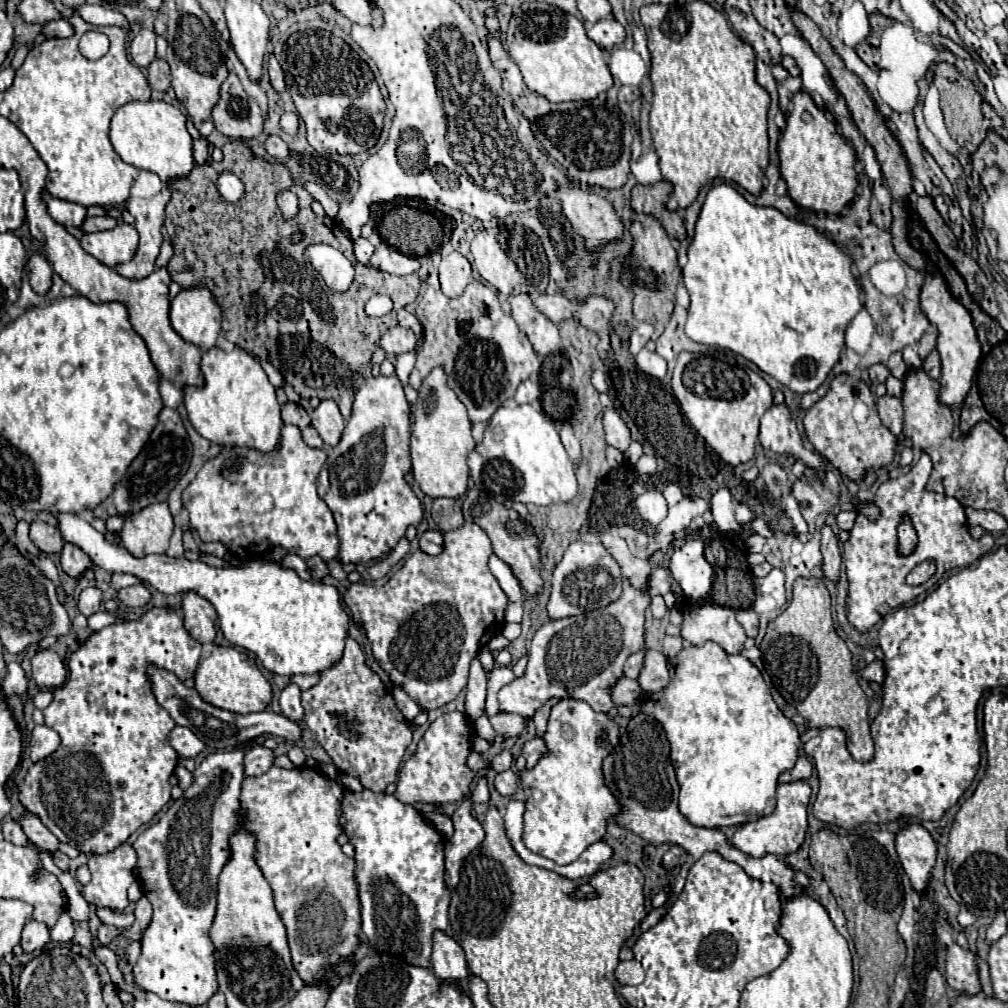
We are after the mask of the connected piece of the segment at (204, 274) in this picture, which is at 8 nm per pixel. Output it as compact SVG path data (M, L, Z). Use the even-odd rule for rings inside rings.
M229 141L223 145L221 163L207 159L193 169L189 179L171 183L165 229L173 245L173 257L167 271L183 289L207 287L211 291L223 311L221 335L239 347L243 347L241 309L269 307L265 319L269 319L267 351L271 363L301 397L333 399L341 415L349 419L357 383L371 361L379 337L397 325L397 311L417 299L421 279L417 273L397 277L361 265L353 255L353 241L337 227L335 219L317 217L311 211L311 203L313 197L301 185L295 185L283 163L251 157L251 149L245 143ZM223 171L237 175L245 185L245 193L237 203L223 201L217 191L217 177ZM283 189L297 193L299 217L295 223L285 221L277 209L275 197ZM299 231L303 239L297 243L289 241ZM309 243L329 243L351 259L355 281L345 293L331 291L321 275L305 261L303 251ZM377 293L389 295L395 307L383 317L369 317L365 303Z

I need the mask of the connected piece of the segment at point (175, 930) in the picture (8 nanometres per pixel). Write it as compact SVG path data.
M251 741L237 745L233 751L209 753L203 763L193 771L193 785L177 799L171 801L167 813L151 827L147 827L133 843L137 853L139 883L145 897L151 901L153 917L149 927L141 937L141 957L133 967L135 983L159 995L167 1001L177 1001L185 1005L205 1005L217 993L215 963L213 963L213 943L209 939L209 927L213 925L215 905L217 905L217 875L229 859L229 835L237 831L237 809L243 773L243 757L249 751Z

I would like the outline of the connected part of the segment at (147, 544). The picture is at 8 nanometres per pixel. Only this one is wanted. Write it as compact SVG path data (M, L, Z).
M163 501L129 513L119 535L131 555L151 555L167 551L171 533L173 517L167 501Z

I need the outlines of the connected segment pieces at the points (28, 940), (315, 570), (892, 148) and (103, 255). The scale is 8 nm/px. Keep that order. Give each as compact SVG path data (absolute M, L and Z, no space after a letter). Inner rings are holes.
M29 919L25 923L23 935L21 935L21 947L25 953L41 951L49 941L51 941L51 937L49 937L49 929L45 927L45 923L37 923L33 919Z
M321 557L309 559L307 565L309 565L309 571L311 571L311 579L313 581L321 581L323 577L329 575L329 569L327 569L327 565L325 565L325 561Z
M791 9L791 19L793 19L795 27L801 31L801 35L811 43L811 49L821 57L823 65L827 67L827 71L829 71L829 75L831 75L831 79L833 79L833 83L835 83L835 87L837 87L837 91L839 91L839 95L841 95L841 97L845 97L845 103L847 103L847 107L849 107L849 111L851 111L851 117L853 117L855 125L859 125L861 133L867 137L869 145L871 145L871 147L875 149L875 153L877 153L877 161L879 161L879 165L881 165L881 173L883 173L885 183L887 183L887 187L891 189L891 195L893 195L893 205L891 205L891 211L893 211L891 237L893 237L893 245L895 245L897 255L899 255L907 265L911 265L913 269L923 271L923 269L925 269L925 265L927 265L925 257L923 257L921 253L917 253L917 251L907 243L907 227L905 227L907 213L905 213L903 201L905 201L905 199L907 199L907 195L913 191L913 187L911 187L909 165L907 165L907 159L905 159L905 157L903 157L903 153L901 153L901 147L899 147L897 139L891 135L891 131L887 129L887 125L883 123L883 119L877 115L875 103L873 103L873 99L871 99L871 95L869 95L867 87L863 85L863 81L861 81L853 71L849 71L849 69L845 67L845 63L841 61L841 57L833 51L833 47L829 45L829 41L821 35L819 27L817 27L817 25L815 25L815 23L805 15L805 13L801 13L799 9Z
M119 219L117 227L109 231L87 233L79 239L79 243L89 255L93 255L103 265L115 267L133 257L133 251L137 249L139 243L139 235L133 225L127 225L125 221Z

